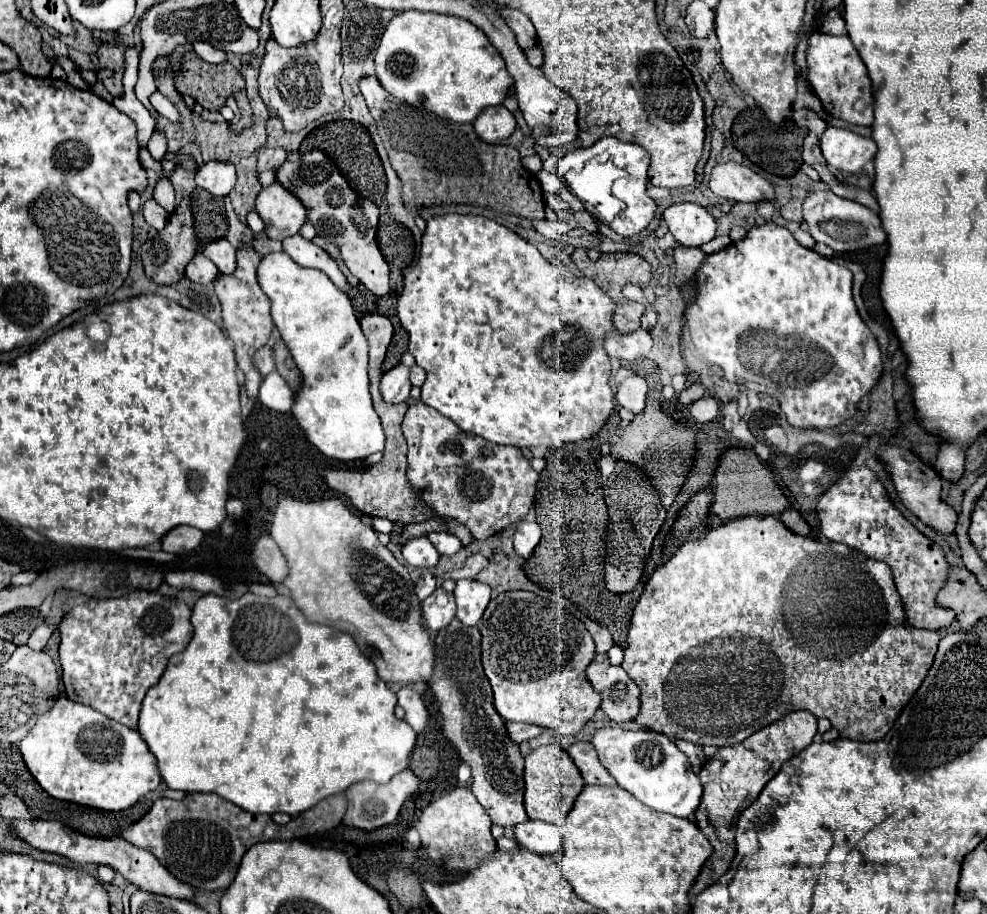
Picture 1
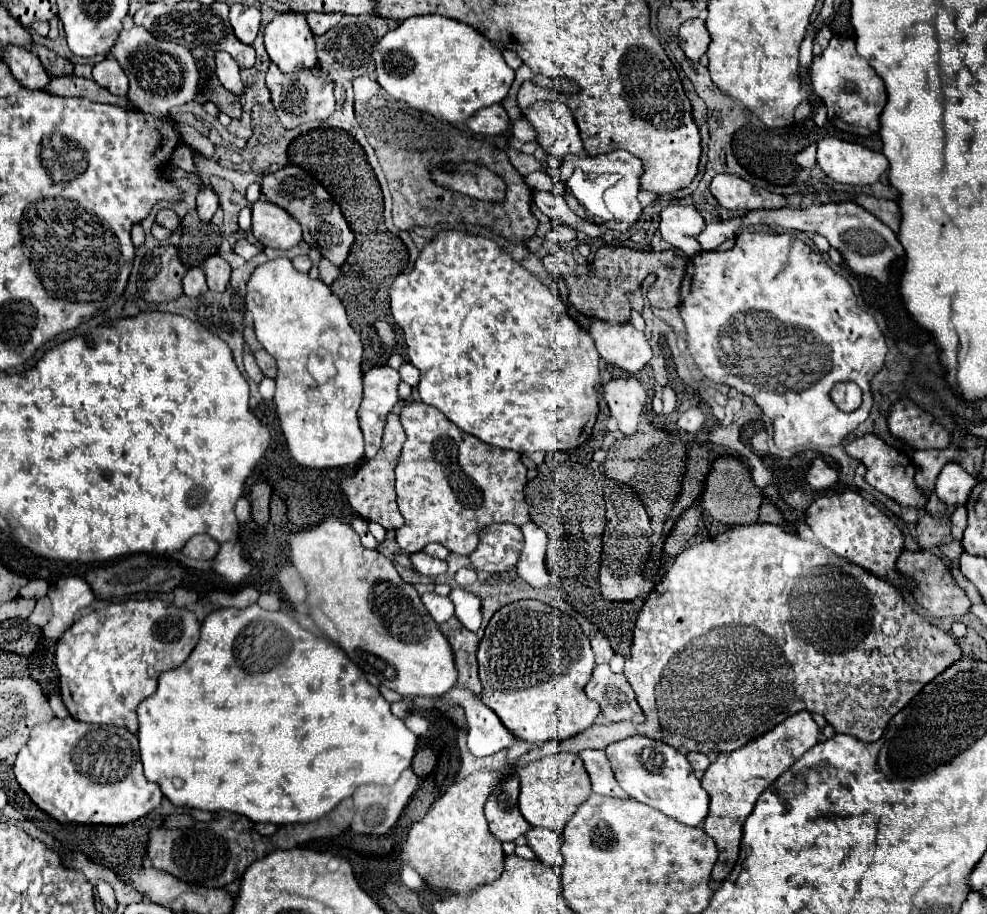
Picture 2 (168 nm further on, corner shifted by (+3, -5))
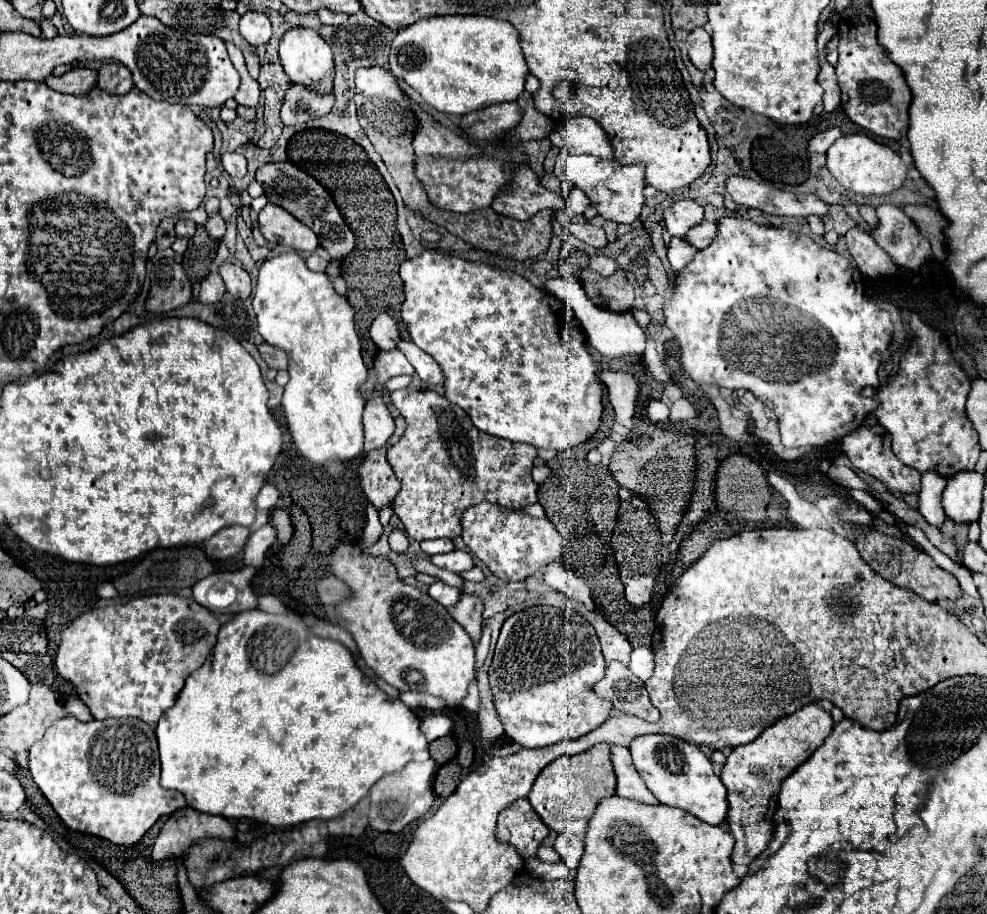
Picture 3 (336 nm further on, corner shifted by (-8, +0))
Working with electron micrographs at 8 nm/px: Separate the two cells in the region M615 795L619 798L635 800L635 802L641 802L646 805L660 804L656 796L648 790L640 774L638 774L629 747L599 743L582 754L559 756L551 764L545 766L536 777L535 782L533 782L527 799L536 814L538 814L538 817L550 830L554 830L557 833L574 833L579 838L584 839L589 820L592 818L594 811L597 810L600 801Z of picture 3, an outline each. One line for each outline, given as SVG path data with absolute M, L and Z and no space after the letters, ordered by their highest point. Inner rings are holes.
M599 743L582 754L559 756L545 766L533 782L527 799L550 830L574 833L584 839L594 811L604 798L616 795L616 785L611 745Z
M611 745L611 760L617 778L616 795L619 798L635 800L646 805L660 804L638 774L629 747Z

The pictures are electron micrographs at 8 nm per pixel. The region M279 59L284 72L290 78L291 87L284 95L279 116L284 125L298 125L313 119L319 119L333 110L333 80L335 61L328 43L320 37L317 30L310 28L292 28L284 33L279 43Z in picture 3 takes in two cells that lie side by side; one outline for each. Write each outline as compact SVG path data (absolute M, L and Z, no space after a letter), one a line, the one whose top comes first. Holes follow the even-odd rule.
M292 28L284 33L279 43L279 59L284 72L290 78L291 85L302 85L311 93L325 96L333 93L335 77L335 61L328 43L320 37L317 30L310 28Z
M291 85L284 95L279 116L284 125L298 125L319 119L333 110L334 95L320 96L302 85Z

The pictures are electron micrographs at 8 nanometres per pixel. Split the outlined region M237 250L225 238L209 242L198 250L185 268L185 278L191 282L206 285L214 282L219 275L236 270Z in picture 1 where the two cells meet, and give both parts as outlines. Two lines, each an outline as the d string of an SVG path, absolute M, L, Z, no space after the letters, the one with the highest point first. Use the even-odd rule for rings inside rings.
M226 237L209 242L201 251L206 258L214 262L219 275L227 275L236 270L237 250L226 240Z
M198 250L194 258L185 268L185 278L191 282L206 285L214 282L219 277L219 272L214 262L211 262L201 250Z

